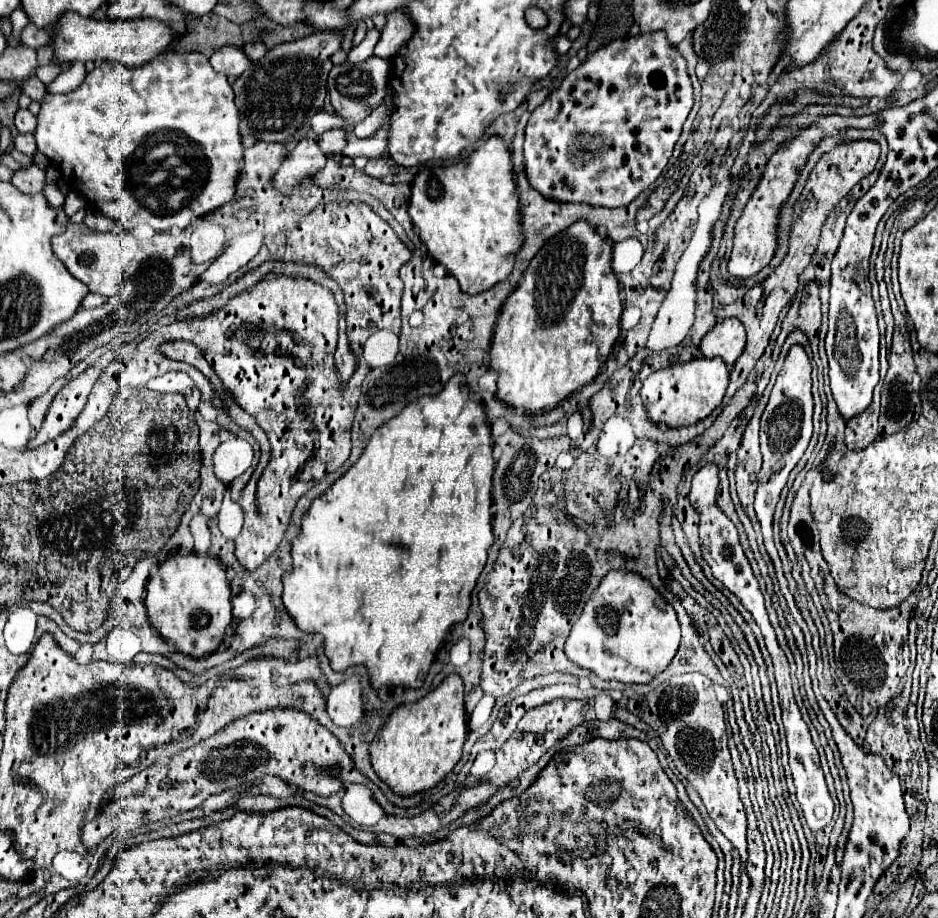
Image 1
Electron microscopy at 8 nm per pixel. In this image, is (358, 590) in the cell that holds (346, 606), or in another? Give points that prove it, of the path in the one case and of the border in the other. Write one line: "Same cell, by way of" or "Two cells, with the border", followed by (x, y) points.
Same cell, by way of (352, 597)

